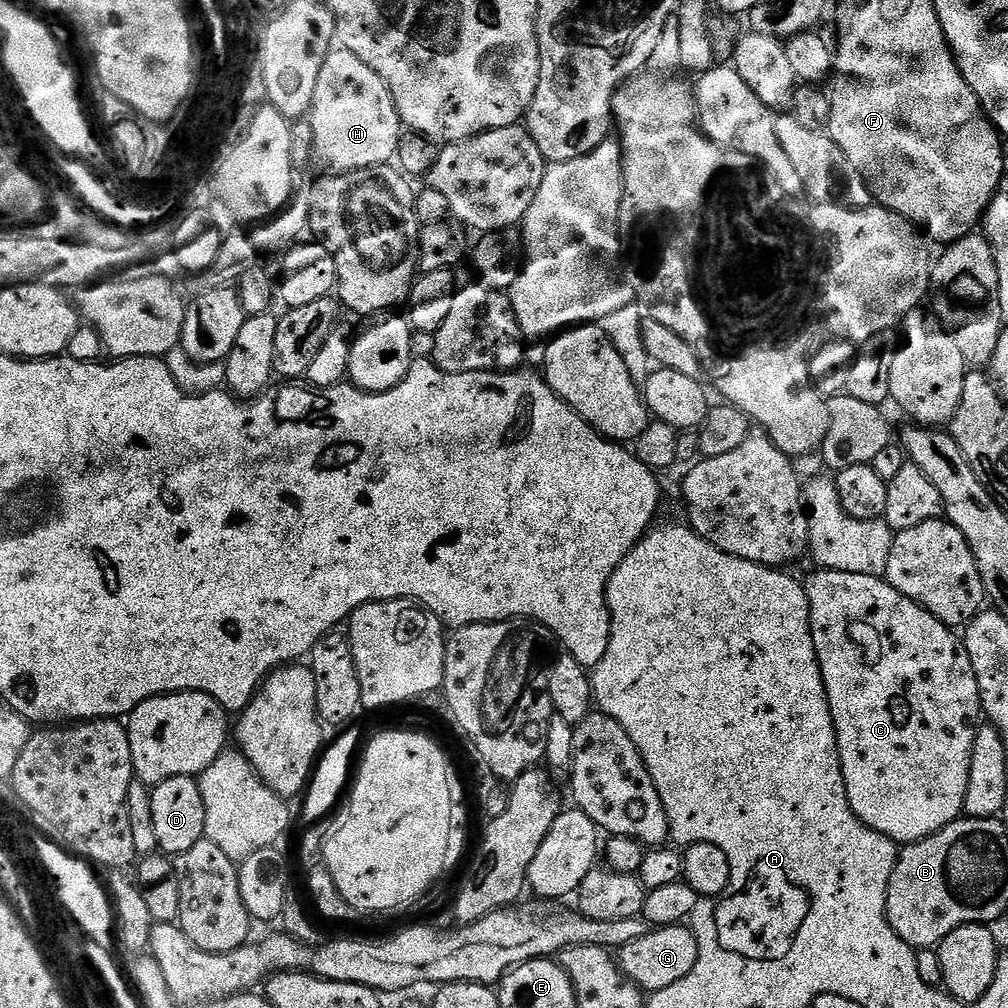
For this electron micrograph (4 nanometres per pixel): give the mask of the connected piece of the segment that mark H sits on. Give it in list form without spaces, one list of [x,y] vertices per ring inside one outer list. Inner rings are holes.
[[[343,50],[328,53],[322,74],[318,74],[310,119],[314,130],[312,151],[315,159],[320,159],[328,167],[325,169],[336,174],[387,165],[400,145],[402,125],[394,98],[386,82],[382,82],[382,78],[358,58],[358,54]]]

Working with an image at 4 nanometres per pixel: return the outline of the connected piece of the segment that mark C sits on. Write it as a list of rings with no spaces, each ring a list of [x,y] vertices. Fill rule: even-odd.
[[[816,570],[809,580],[803,581],[806,598],[810,606],[810,630],[814,638],[814,650],[818,654],[818,666],[822,682],[826,686],[826,698],[830,702],[830,714],[836,731],[838,754],[842,774],[846,782],[846,798],[854,814],[866,826],[878,834],[896,841],[897,845],[913,844],[922,838],[934,835],[946,825],[964,816],[966,786],[970,782],[970,762],[974,750],[976,730],[982,720],[978,678],[974,678],[974,666],[966,654],[961,637],[953,629],[946,627],[934,614],[930,614],[918,602],[906,598],[887,579],[870,574],[850,574],[838,570]]]

